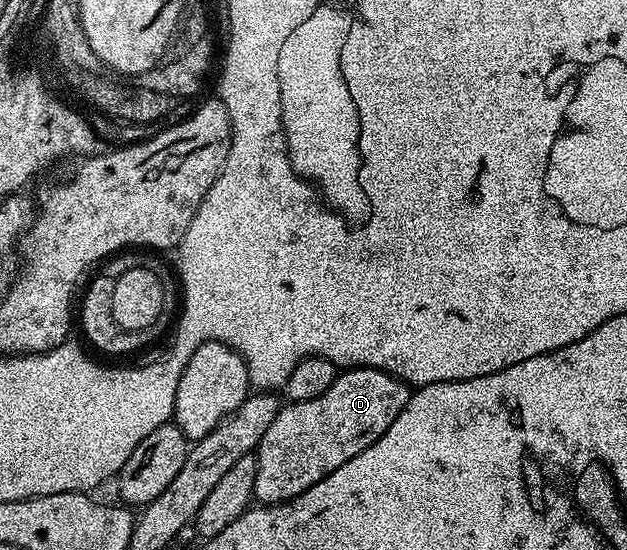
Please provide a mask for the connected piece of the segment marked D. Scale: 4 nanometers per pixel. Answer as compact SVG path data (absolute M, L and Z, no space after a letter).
M361 367L344 369L334 379L330 391L318 395L318 399L285 404L274 423L266 427L266 435L262 435L260 444L254 450L258 459L258 476L254 479L253 498L261 505L280 505L283 501L302 495L302 491L314 487L314 483L326 479L326 475L338 471L342 463L354 459L354 455L366 451L370 443L377 441L388 430L390 423L398 419L409 396L409 386L393 373Z

